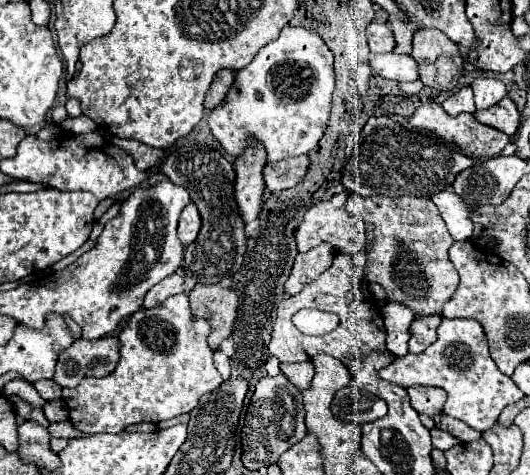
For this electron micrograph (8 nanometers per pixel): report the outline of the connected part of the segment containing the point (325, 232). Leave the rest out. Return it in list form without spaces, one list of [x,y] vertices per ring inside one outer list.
[[[347,192],[337,194],[329,200],[317,202],[315,206],[311,206],[311,210],[307,210],[303,224],[297,230],[297,248],[299,252],[311,250],[317,244],[331,244],[335,252],[339,254],[348,254],[354,258],[357,252],[361,252],[361,248],[365,246],[365,224],[359,218],[353,218],[351,214],[345,214],[345,202],[347,202]]]

